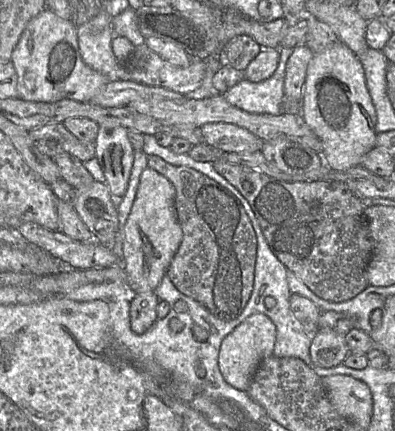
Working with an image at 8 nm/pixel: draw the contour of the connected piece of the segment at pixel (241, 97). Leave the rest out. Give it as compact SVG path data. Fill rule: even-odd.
M279 47L279 64L275 73L262 82L242 79L222 97L231 105L255 114L278 115L282 112L286 64L292 54L290 48Z

